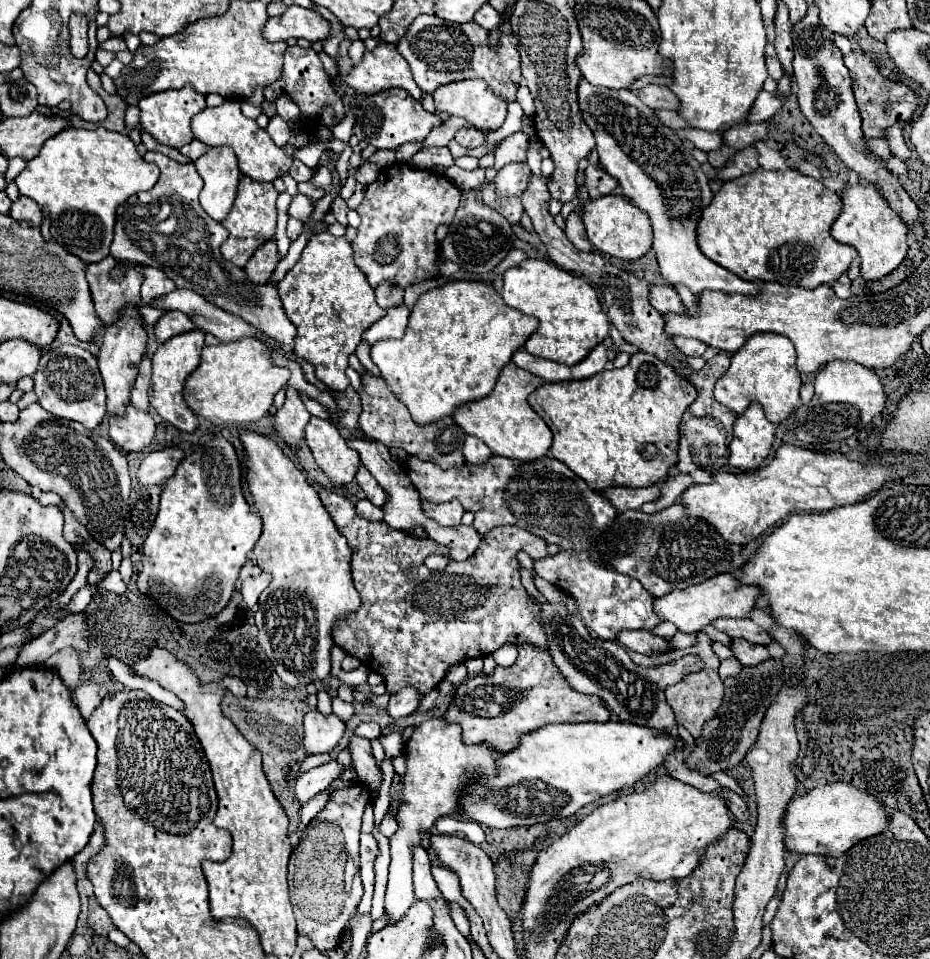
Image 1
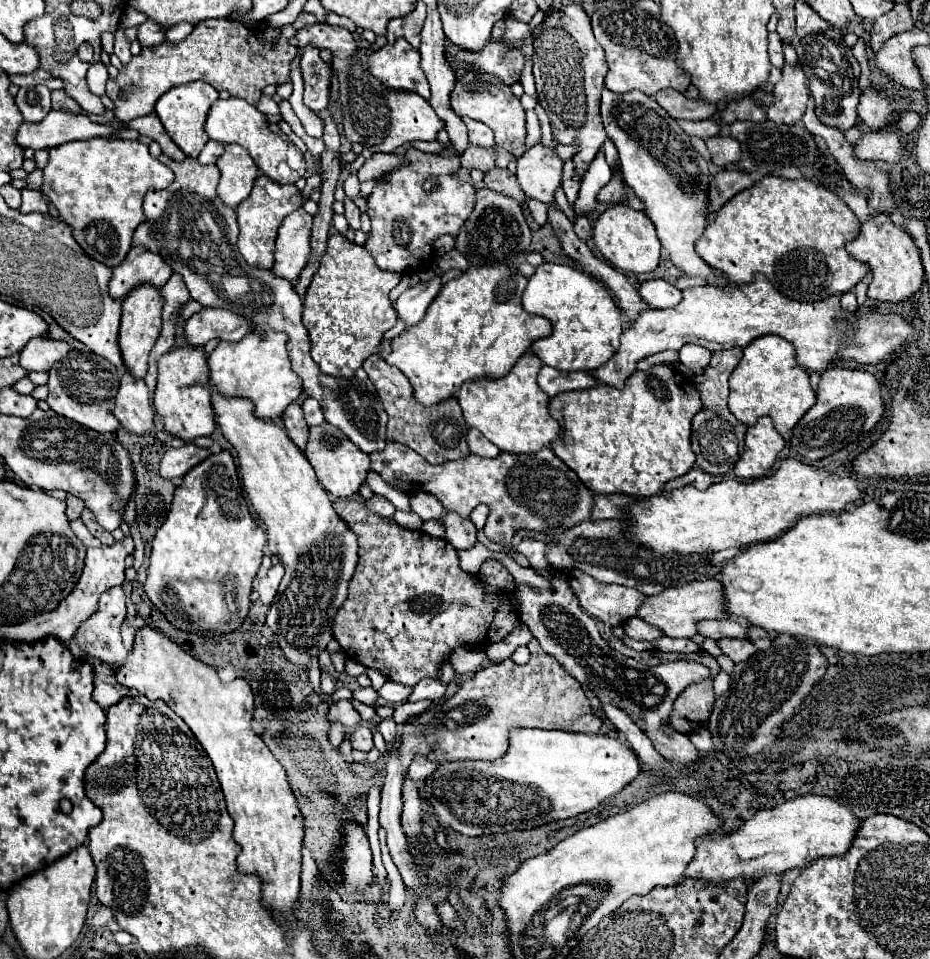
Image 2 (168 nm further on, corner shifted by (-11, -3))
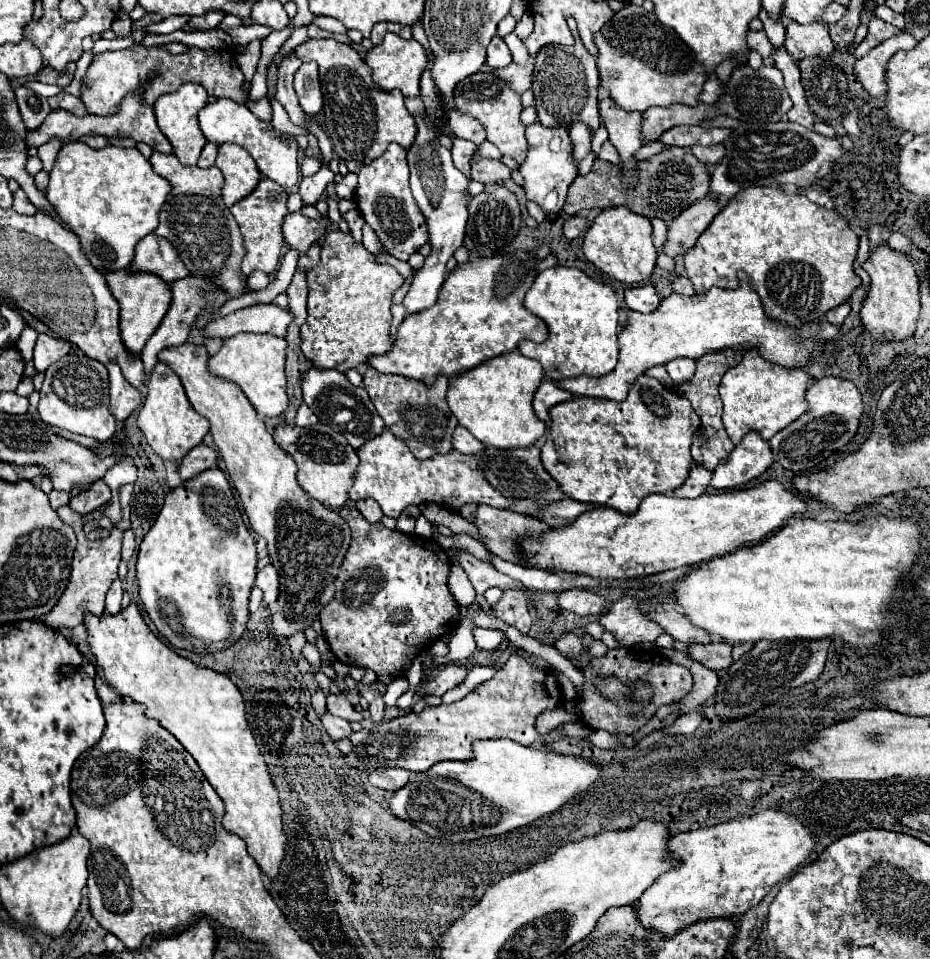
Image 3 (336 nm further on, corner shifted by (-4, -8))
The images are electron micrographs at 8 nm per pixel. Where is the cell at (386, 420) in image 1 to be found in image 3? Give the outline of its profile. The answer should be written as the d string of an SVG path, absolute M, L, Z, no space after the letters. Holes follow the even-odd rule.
M371 366L363 374L363 388L369 392L369 398L375 404L377 414L383 418L385 426L395 436L399 436L419 460L431 458L435 454L447 454L453 448L451 434L457 426L457 418L451 414L445 400L447 380L449 378L445 374L439 374L439 378L431 386L427 386L421 380L379 374Z

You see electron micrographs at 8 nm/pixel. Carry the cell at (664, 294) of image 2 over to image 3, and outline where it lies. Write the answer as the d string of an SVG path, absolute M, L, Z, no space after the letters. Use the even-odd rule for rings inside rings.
M647 284L647 286L635 286L635 288L625 290L625 306L629 310L649 314L659 304L661 304L661 298L659 298L657 290L651 284Z

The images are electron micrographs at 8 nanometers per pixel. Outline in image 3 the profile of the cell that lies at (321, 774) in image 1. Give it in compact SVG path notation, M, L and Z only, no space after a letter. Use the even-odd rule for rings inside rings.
M380 767L375 769L369 774L369 782L381 790L389 790L389 792L395 792L399 790L401 786L407 784L409 780L409 774L407 770L396 767Z

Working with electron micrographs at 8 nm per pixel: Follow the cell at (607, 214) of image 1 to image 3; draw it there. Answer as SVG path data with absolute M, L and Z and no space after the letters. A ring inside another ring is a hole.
M617 206L611 210L603 210L587 230L583 238L583 254L595 264L601 272L623 284L641 284L645 282L657 260L657 248L653 246L653 230L651 222L639 214L633 214L629 208Z

